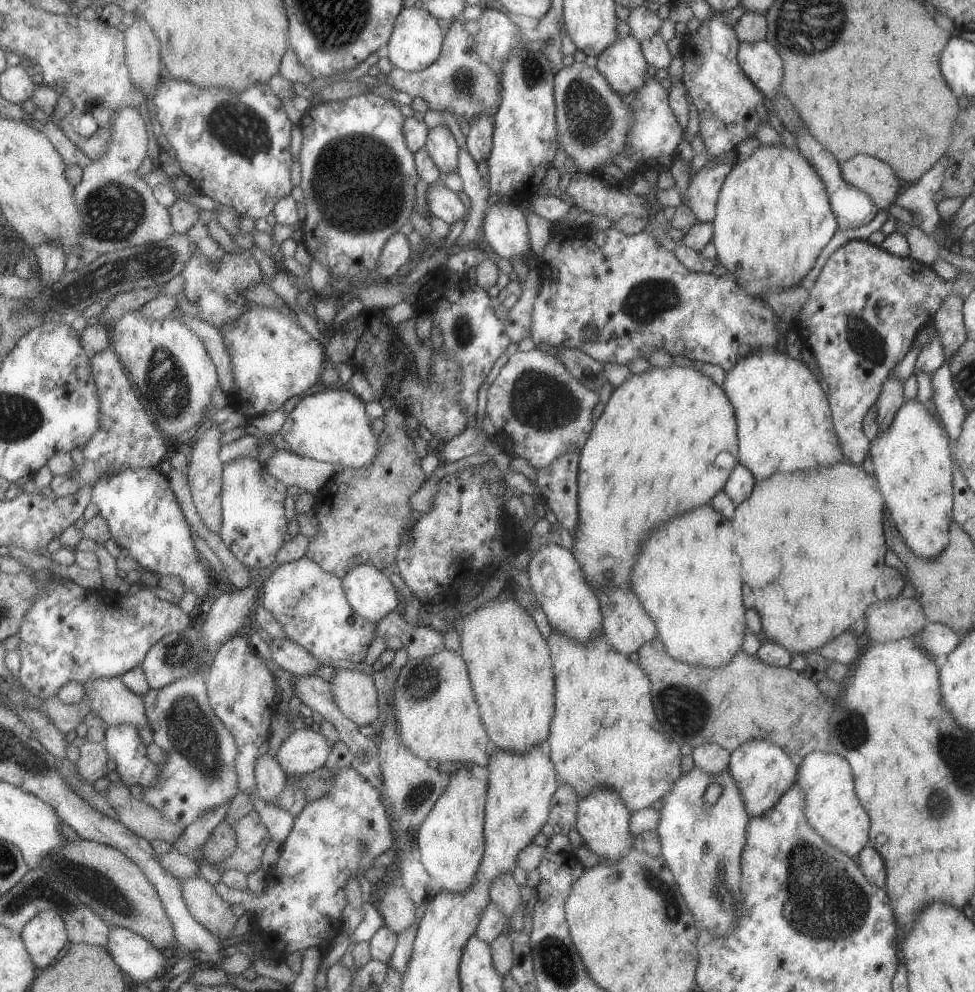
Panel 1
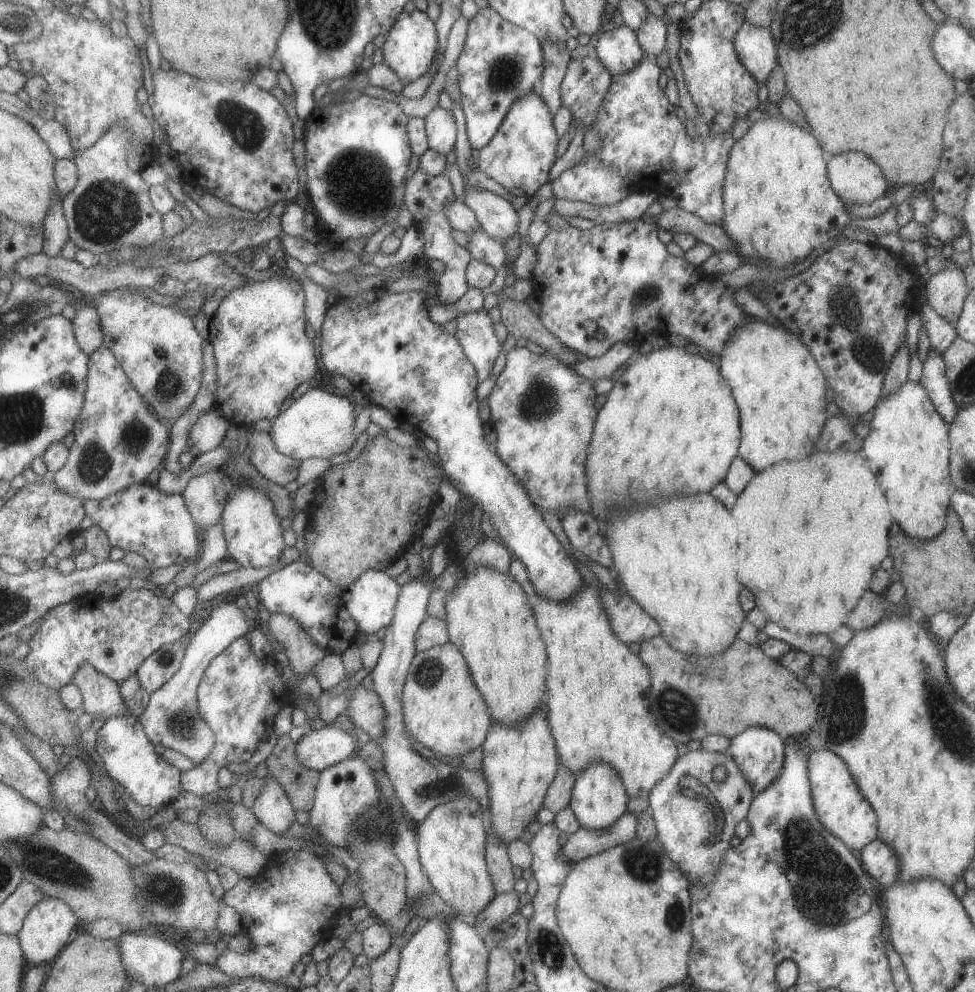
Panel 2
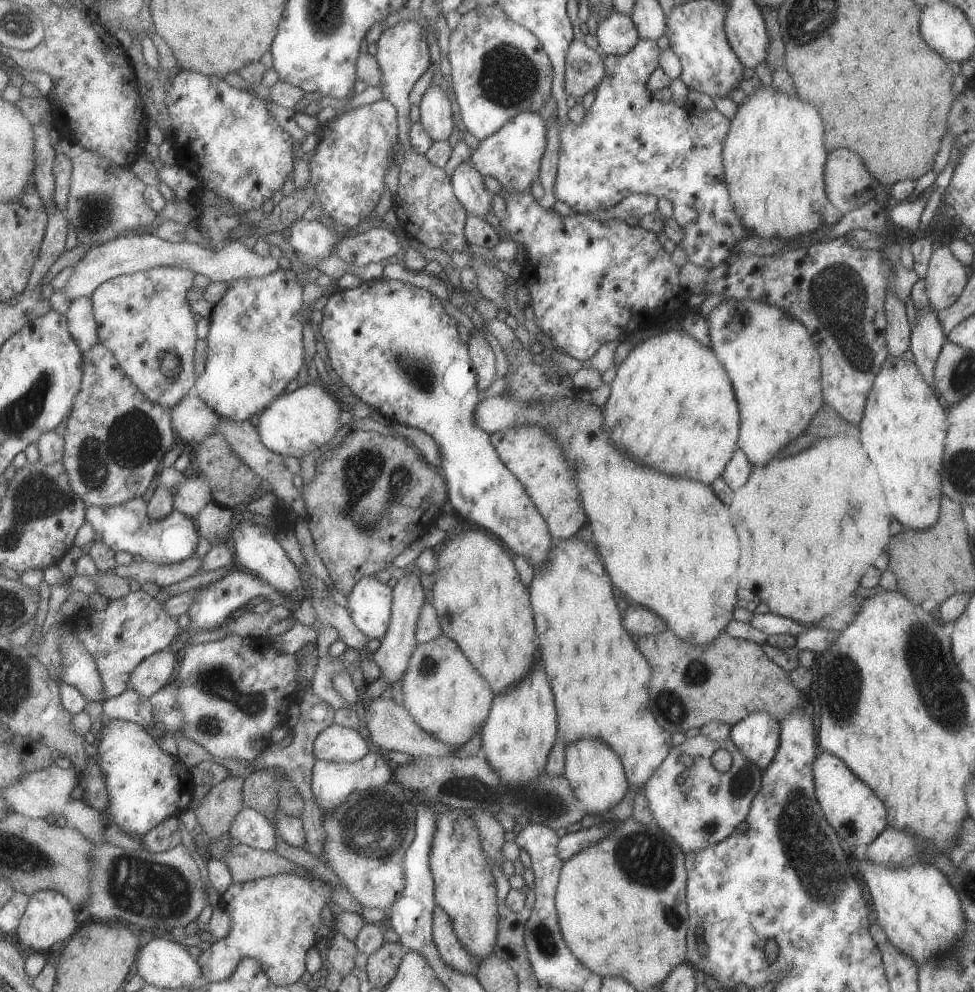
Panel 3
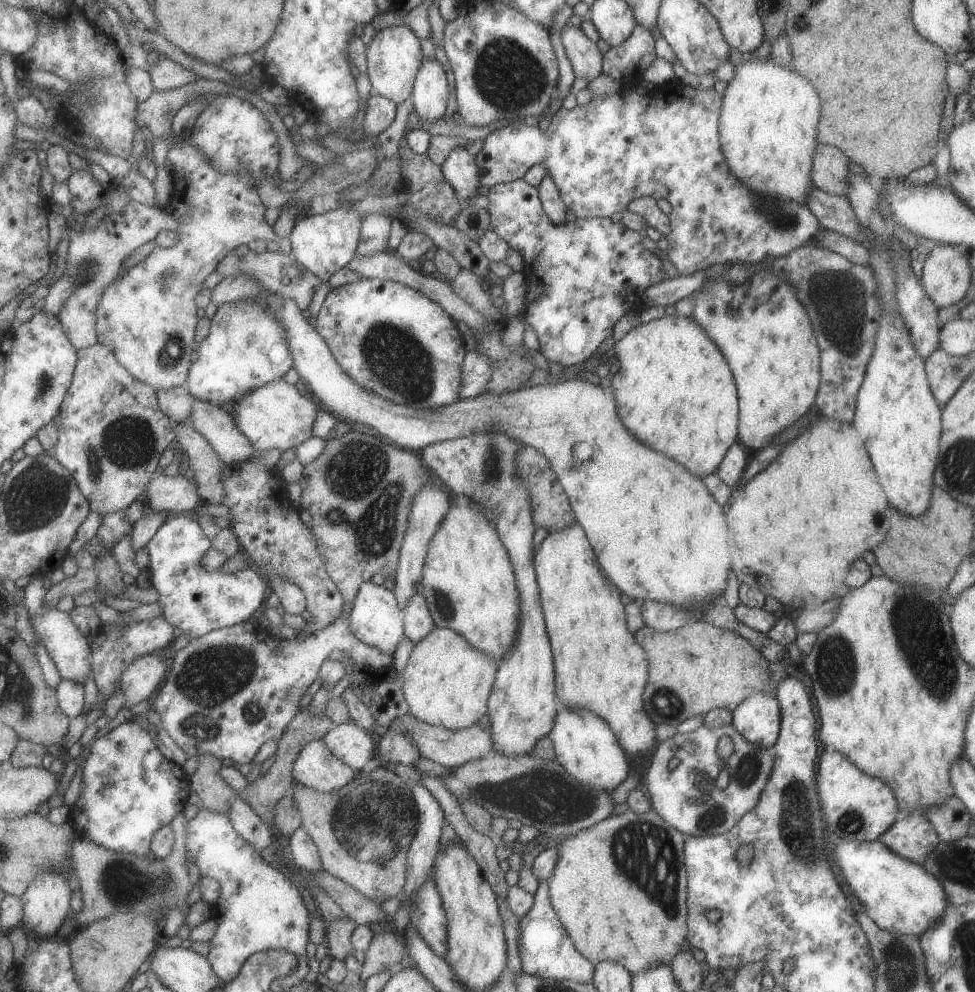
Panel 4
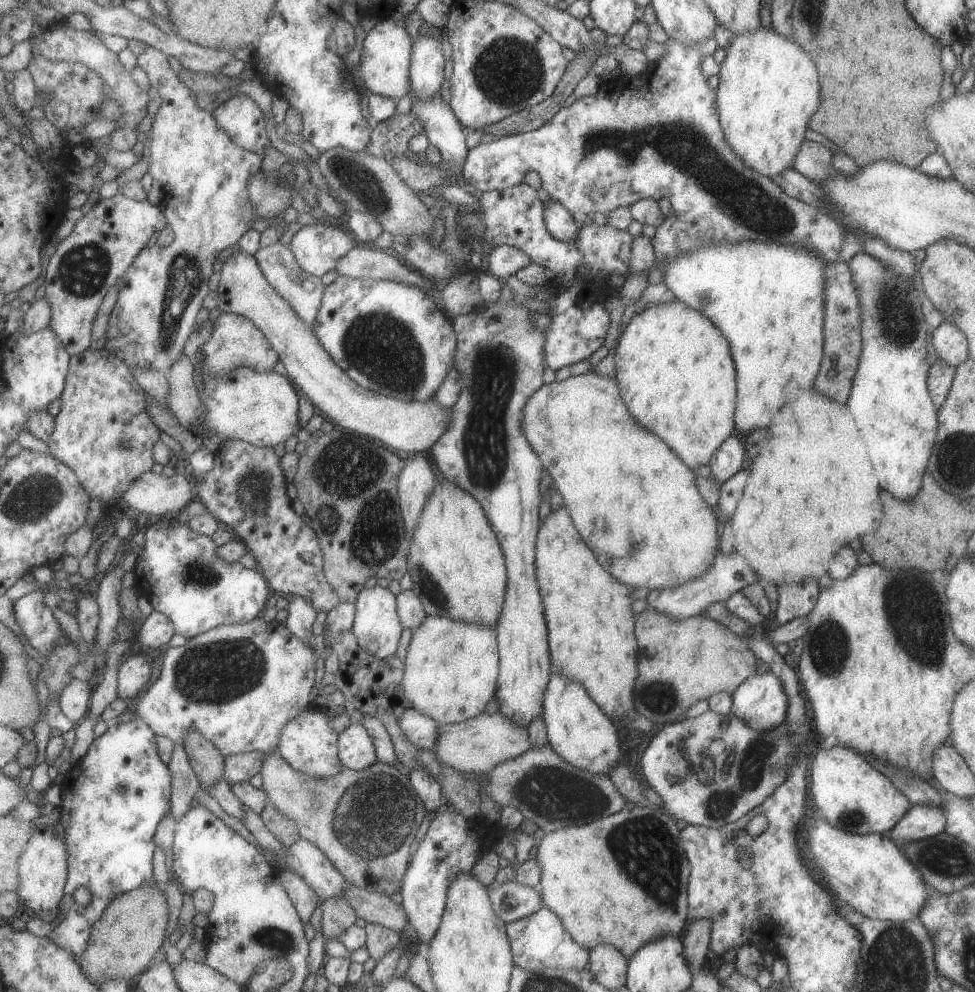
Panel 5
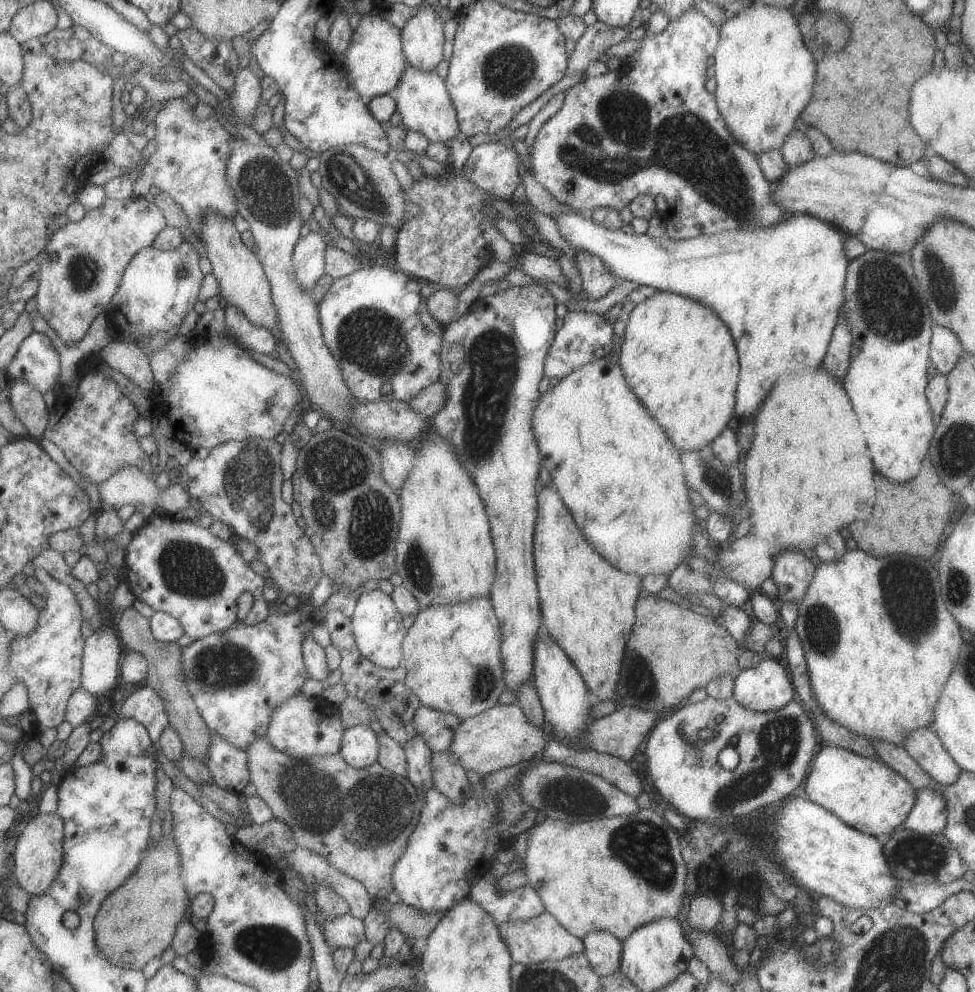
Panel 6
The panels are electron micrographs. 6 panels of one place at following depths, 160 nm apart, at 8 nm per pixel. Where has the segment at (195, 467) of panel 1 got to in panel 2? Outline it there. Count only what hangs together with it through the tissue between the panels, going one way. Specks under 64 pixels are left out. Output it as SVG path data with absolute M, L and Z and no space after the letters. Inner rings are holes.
M211 408L209 412L197 414L197 420L191 424L188 438L198 451L211 451L221 445L230 424L216 408ZM210 469L193 476L181 494L191 519L202 529L220 520L227 492L226 478L221 470Z

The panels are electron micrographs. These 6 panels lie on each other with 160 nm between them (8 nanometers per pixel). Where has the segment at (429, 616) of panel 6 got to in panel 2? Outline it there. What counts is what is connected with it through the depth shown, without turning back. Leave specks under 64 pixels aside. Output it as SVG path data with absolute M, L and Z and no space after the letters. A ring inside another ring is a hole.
M447 642L416 652L402 690L404 730L437 756L461 757L481 747L491 727L491 716L475 688L461 652Z

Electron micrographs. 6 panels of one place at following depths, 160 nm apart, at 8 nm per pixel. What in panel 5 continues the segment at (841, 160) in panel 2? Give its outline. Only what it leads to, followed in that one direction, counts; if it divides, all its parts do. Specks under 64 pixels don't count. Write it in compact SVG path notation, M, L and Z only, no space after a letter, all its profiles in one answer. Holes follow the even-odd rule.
M804 140L794 156L792 168L806 179L822 183L835 174L833 154L820 143Z

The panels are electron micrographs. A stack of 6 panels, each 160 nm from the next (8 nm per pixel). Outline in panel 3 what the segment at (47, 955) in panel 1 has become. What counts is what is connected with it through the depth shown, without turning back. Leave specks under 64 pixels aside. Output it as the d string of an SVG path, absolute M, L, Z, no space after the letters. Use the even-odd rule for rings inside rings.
M37 890L28 898L25 911L21 914L17 926L14 943L26 952L43 952L48 954L53 945L59 942L65 943L79 924L75 920L76 909L69 903L69 900L53 890Z

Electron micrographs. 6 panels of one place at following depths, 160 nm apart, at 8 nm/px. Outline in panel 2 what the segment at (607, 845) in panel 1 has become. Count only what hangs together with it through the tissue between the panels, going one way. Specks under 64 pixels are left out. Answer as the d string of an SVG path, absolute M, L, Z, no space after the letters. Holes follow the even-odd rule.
M591 762L574 776L573 790L569 800L571 812L580 828L586 830L605 830L627 810L628 797L619 774L605 762Z

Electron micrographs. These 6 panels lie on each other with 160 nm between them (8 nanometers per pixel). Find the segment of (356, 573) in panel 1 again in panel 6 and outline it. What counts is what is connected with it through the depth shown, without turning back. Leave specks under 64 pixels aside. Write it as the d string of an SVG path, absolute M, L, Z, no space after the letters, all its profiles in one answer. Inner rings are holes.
M374 589L357 594L356 605L350 617L355 644L363 657L375 666L392 669L400 664L402 655L402 638L406 629L401 623L402 614L395 608L390 595L382 590Z

